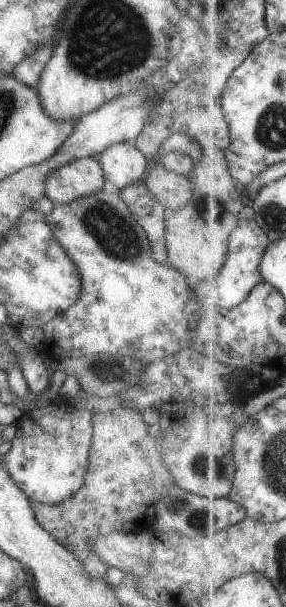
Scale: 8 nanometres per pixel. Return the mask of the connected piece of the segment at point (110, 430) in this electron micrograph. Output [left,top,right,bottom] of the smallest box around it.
[30,407,172,578]

